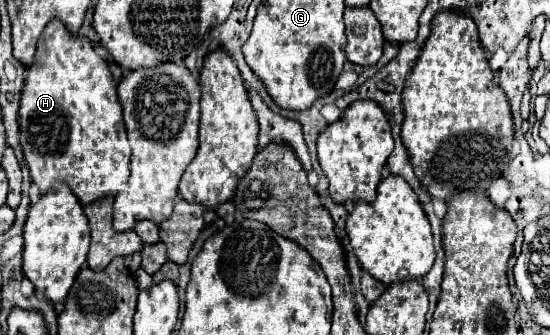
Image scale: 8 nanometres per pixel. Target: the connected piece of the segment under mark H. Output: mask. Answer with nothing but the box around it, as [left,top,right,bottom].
[18,19,130,205]

